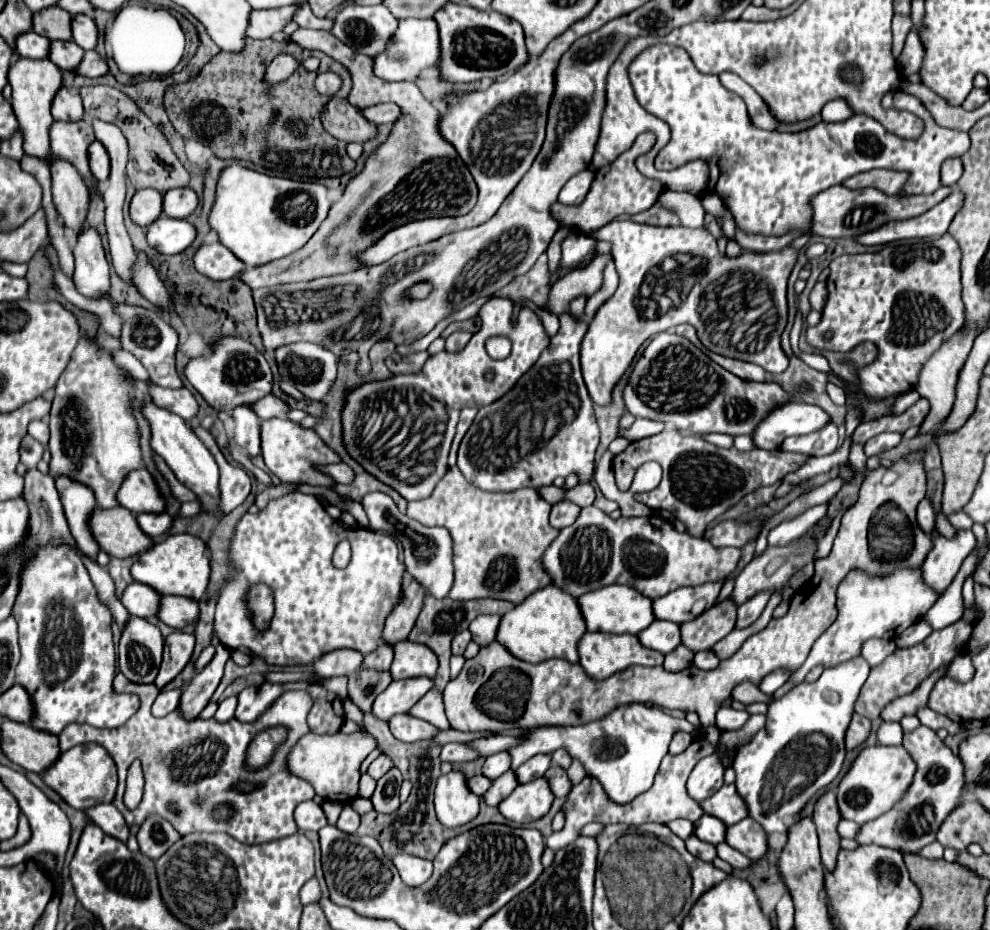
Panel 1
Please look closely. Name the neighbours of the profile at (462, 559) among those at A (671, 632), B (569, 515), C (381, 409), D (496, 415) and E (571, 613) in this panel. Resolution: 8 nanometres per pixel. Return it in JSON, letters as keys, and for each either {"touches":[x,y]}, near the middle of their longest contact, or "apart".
{"A":"apart","B":{"touches":[549,520]},"C":{"touches":[433,488]},"D":{"touches":[489,491]},"E":{"touches":[533,593]}}

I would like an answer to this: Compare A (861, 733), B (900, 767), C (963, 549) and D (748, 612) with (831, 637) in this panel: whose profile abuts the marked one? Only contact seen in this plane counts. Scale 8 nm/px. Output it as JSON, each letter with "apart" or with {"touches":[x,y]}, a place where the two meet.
{"A":"apart","B":"apart","C":{"touches":[927,585]},"D":"apart"}

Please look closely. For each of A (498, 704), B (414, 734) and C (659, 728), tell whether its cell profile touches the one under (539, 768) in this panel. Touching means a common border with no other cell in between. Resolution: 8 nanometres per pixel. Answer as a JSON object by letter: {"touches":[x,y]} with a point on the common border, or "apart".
{"A":"apart","B":"apart","C":{"touches":[531,757]}}

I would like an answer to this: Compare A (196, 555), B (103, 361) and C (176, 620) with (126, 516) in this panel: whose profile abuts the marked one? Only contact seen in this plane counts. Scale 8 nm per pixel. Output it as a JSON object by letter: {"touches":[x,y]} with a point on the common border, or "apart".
{"A":{"touches":[145,550]},"B":{"touches":[107,509]},"C":"apart"}

